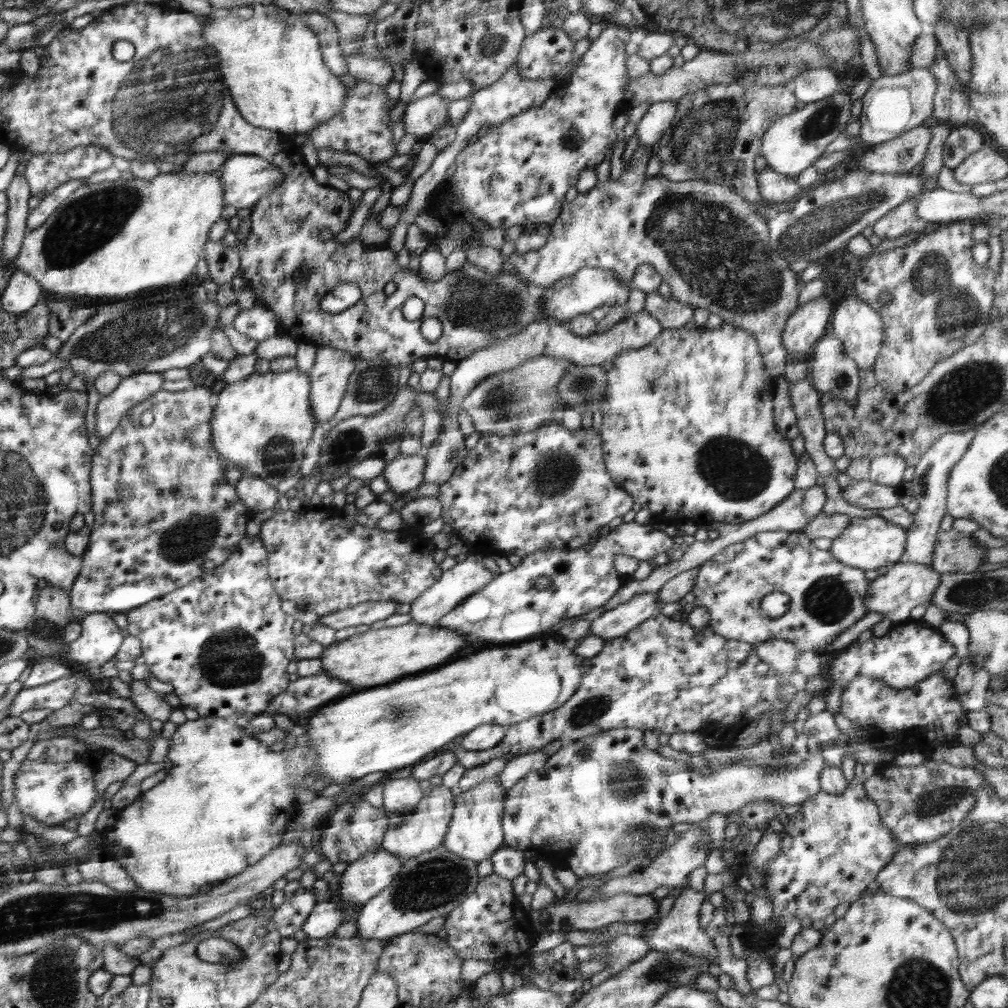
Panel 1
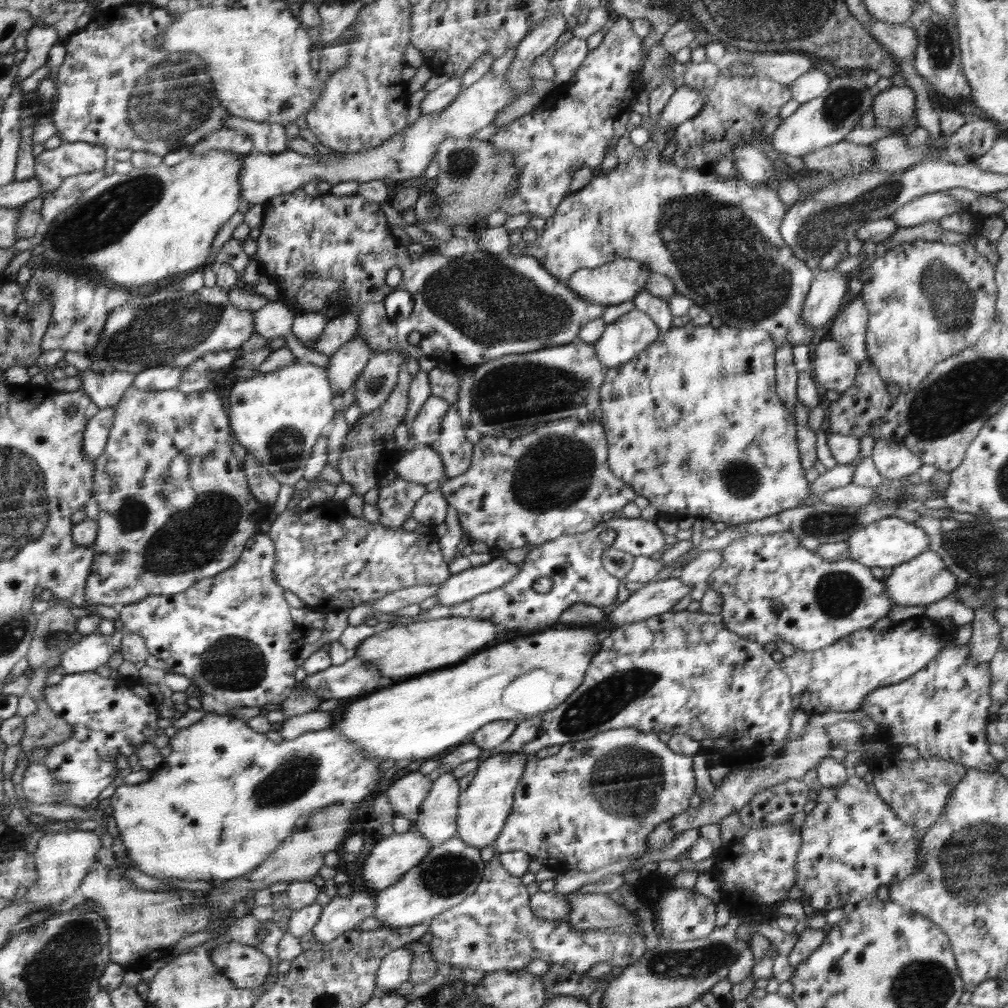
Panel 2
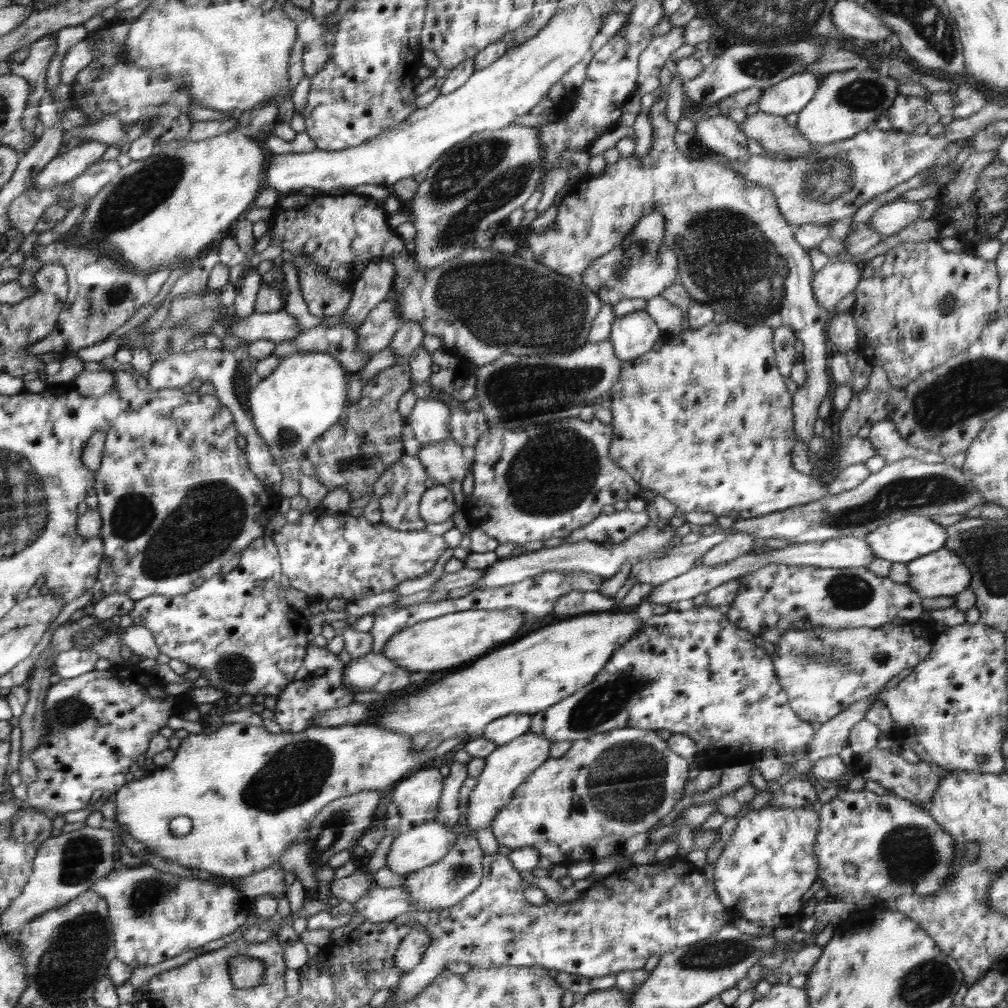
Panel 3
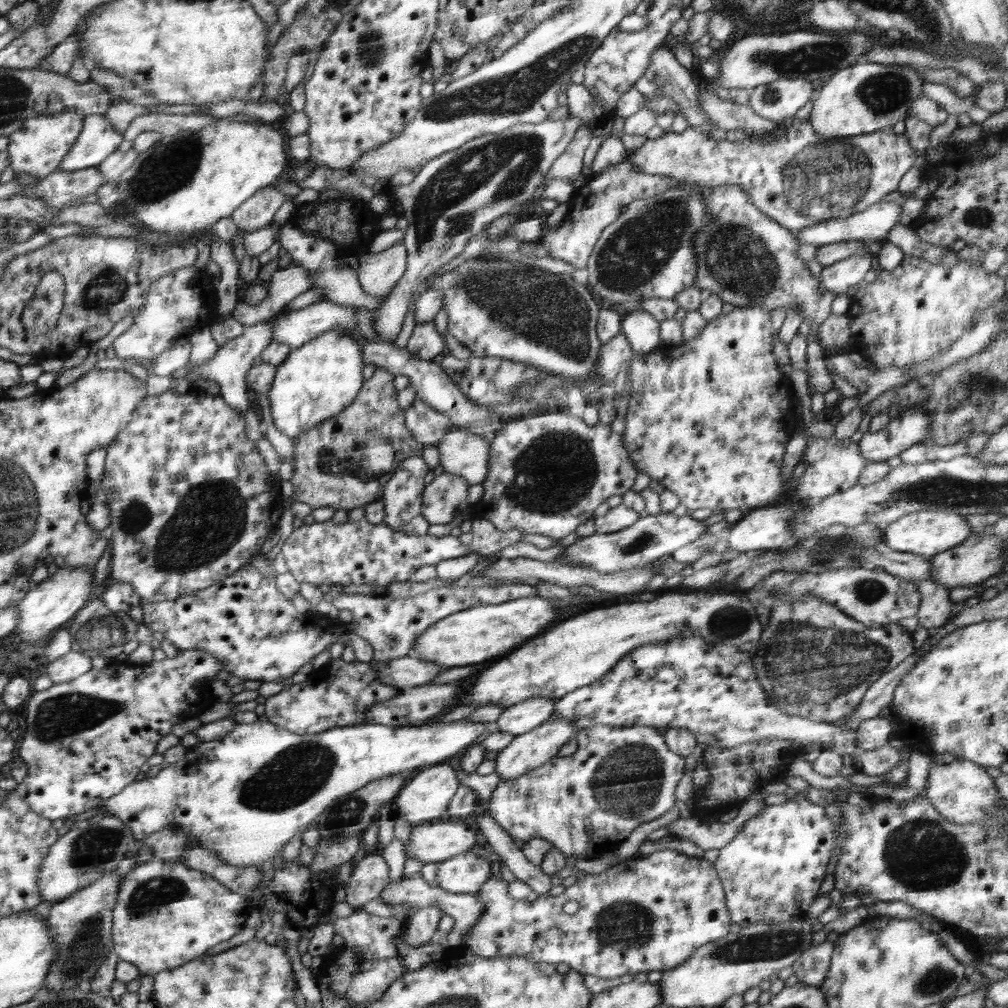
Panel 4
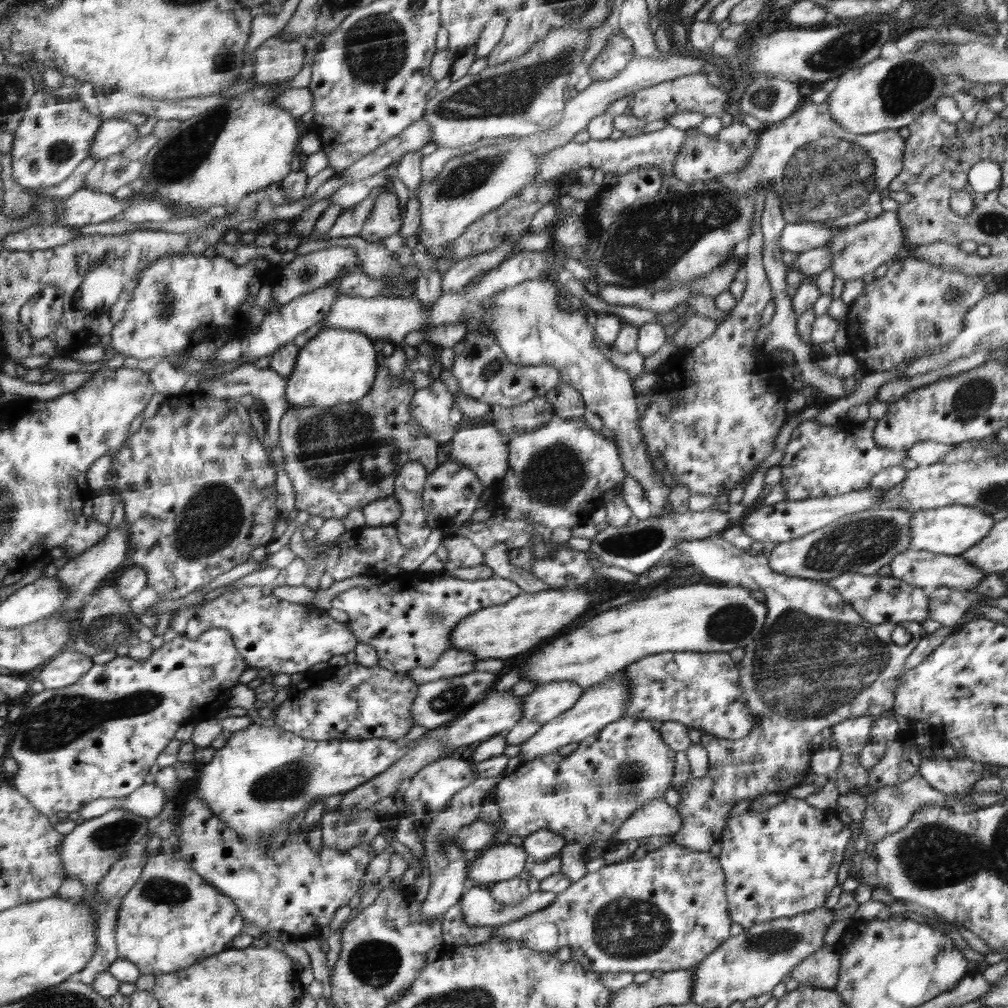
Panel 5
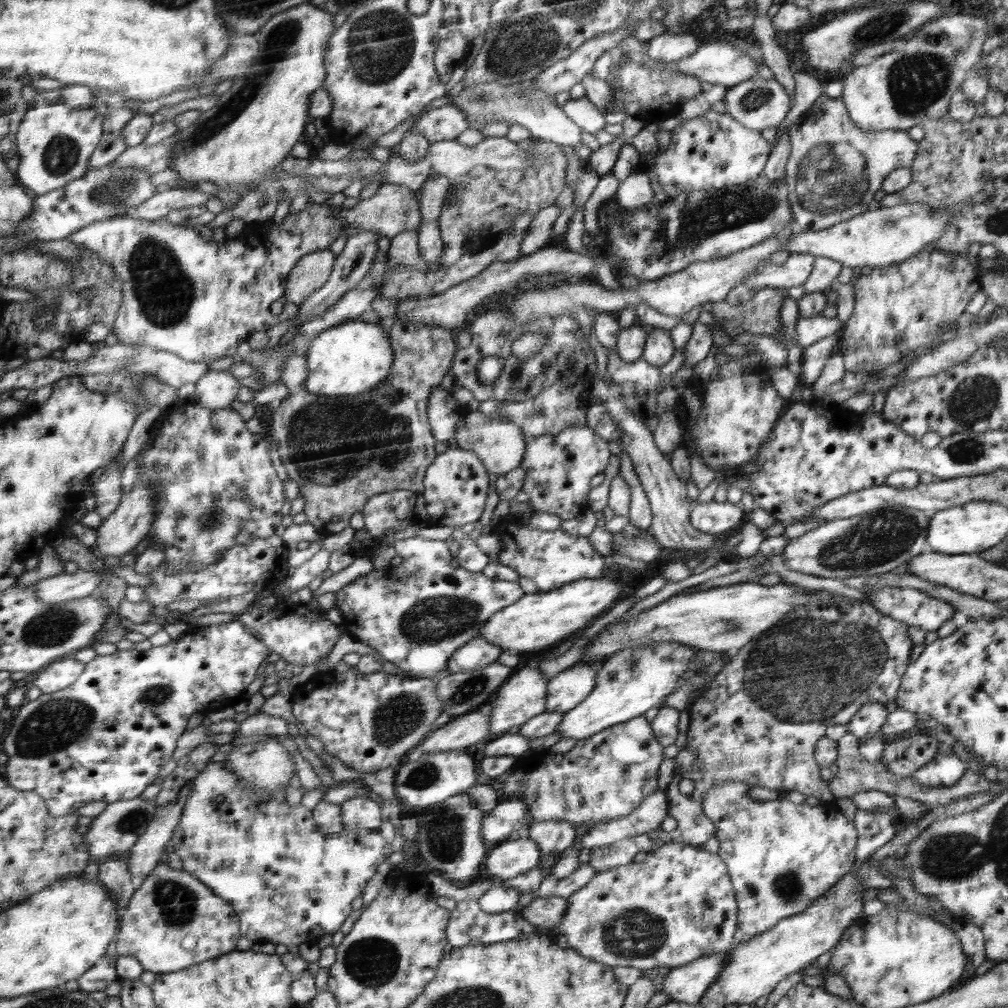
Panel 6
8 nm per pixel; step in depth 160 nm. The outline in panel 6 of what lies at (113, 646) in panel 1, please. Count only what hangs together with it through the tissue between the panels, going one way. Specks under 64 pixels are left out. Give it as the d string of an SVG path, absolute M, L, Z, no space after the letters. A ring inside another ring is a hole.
M65 658L50 664L48 668L43 669L42 672L34 674L36 680L34 684L44 692L44 694L50 694L50 692L56 692L56 690L62 690L67 686L70 686L85 669L85 664L72 660L72 658Z

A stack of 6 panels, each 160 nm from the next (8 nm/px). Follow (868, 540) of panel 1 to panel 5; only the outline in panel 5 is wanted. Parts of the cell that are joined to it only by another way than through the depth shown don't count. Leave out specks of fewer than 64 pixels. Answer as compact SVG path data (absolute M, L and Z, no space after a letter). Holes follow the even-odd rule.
M951 504L937 509L915 511L909 522L911 541L910 549L927 551L933 554L961 556L982 540L994 526L992 514L975 506Z

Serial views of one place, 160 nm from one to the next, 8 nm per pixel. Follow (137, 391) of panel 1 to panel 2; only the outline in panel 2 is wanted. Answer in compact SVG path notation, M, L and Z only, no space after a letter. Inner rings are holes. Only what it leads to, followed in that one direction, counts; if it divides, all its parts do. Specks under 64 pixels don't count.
M156 366L139 372L134 379L134 388L156 392L176 389L181 384L182 374L188 366ZM109 406L97 412L89 422L84 434L84 452L89 460L96 461L105 452L105 445L108 443L109 433L112 431L115 406Z

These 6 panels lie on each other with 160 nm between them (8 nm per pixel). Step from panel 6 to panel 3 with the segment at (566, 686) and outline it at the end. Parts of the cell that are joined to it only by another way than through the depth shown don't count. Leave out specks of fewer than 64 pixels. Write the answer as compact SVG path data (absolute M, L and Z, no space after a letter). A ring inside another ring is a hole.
M514 712L513 714L502 716L500 719L493 720L485 728L484 737L486 740L495 742L497 746L506 744L517 736L528 732L531 723L529 712L522 714Z

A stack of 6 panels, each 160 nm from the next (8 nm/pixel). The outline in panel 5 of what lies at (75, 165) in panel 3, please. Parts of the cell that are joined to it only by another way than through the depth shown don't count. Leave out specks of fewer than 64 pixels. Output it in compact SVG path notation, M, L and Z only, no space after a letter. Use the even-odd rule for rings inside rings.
M120 119L105 120L94 135L87 156L96 161L121 153L138 138L135 124Z

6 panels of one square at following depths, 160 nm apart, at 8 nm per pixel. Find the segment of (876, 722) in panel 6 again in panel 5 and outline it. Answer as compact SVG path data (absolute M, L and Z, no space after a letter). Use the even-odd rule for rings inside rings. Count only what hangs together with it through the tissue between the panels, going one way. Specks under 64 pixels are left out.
M870 715L859 716L845 720L832 728L832 738L836 742L836 748L842 752L857 754L868 744L870 729L874 720Z

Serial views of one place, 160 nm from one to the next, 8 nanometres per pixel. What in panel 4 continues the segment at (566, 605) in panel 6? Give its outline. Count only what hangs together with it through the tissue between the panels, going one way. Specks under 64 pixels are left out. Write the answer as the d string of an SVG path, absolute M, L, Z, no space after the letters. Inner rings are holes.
M538 594L502 604L467 608L434 623L428 630L422 632L417 638L417 643L414 643L410 655L439 664L446 669L484 662L526 642L528 638L544 630L556 618L556 614L558 610L554 606L554 601Z

